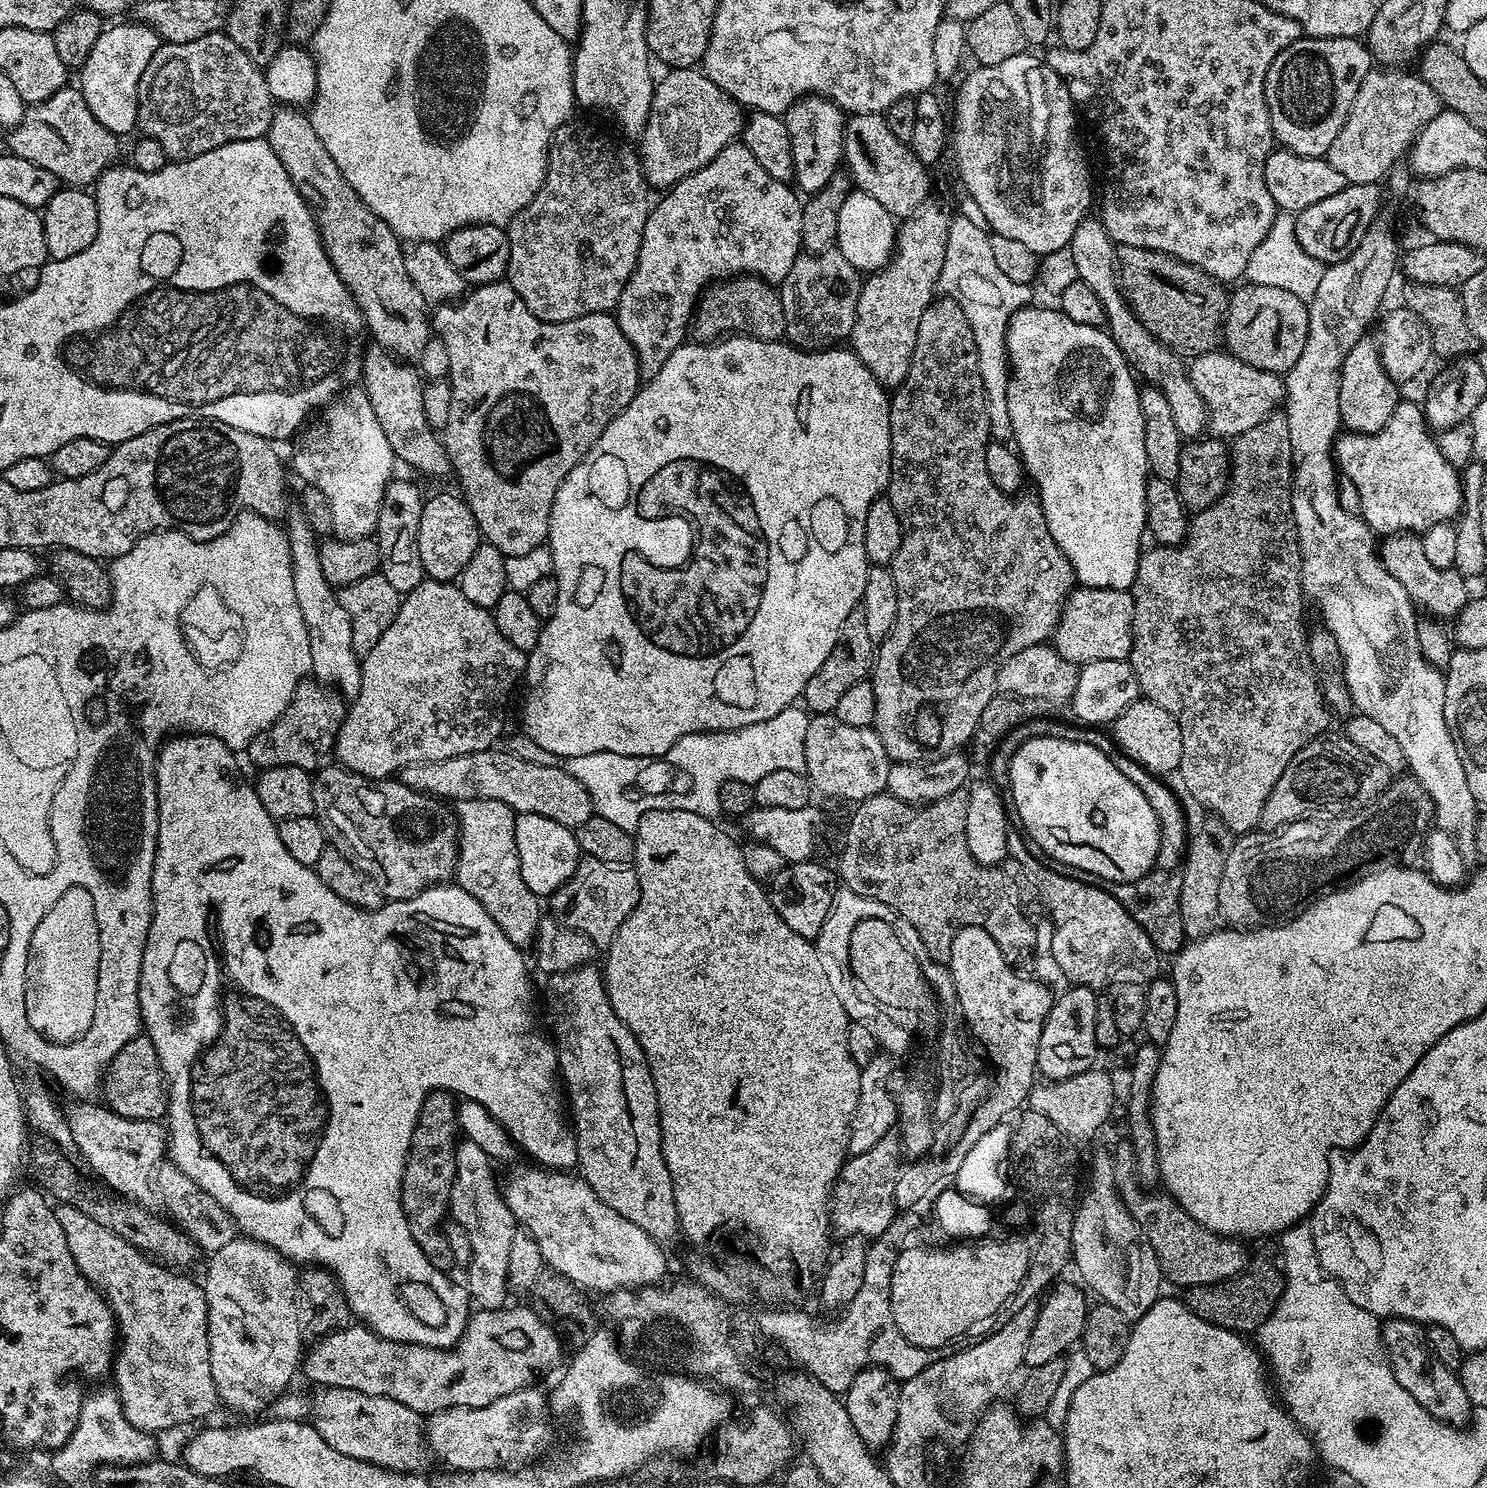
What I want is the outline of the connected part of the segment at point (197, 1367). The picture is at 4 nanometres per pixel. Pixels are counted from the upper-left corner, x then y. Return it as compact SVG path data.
M57 1203L55 1205L56 1217L62 1226L62 1234L66 1234L66 1246L70 1246L70 1254L74 1254L74 1262L82 1274L90 1283L96 1287L96 1291L104 1297L112 1306L112 1313L116 1316L116 1326L119 1332L118 1347L114 1357L114 1389L121 1398L121 1410L123 1415L127 1417L130 1423L138 1428L145 1430L151 1434L159 1434L163 1428L176 1428L179 1424L188 1424L191 1420L200 1420L203 1416L208 1416L218 1407L218 1399L216 1395L216 1386L214 1379L211 1378L210 1372L210 1342L208 1341L208 1318L207 1318L207 1299L204 1297L203 1287L199 1283L196 1284L188 1277L188 1274L177 1274L173 1269L147 1257L143 1252L138 1251L130 1242L126 1242L122 1238L118 1238L118 1234L114 1234L110 1230L106 1230L106 1226L102 1226L98 1222L94 1222L94 1218L90 1218L90 1214L86 1214L81 1208L75 1208L73 1204Z

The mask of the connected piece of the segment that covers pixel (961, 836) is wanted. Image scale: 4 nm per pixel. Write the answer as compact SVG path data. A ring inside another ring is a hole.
M961 790L951 792L942 798L932 801L931 804L925 804L916 807L906 802L902 802L897 796L889 796L887 791L879 792L876 796L871 796L865 800L859 801L855 805L856 808L852 812L852 817L848 820L848 829L844 832L844 849L840 852L840 872L838 868L838 876L842 879L843 887L848 888L854 894L870 898L874 902L882 902L886 906L890 906L902 918L906 918L906 922L910 922L910 926L914 926L914 930L918 930L918 938L922 945L925 946L930 958L939 964L947 965L950 958L950 942L954 942L954 934L958 934L958 930L962 930L966 926L978 926L982 930L986 930L986 934L990 934L990 938L994 938L994 942L998 942L998 950L1002 950L1002 954L1007 956L1009 961L1016 962L1019 956L1024 956L1033 951L1036 946L1036 924L1030 919L1029 914L1020 907L1019 901L1013 892L1011 882L1006 878L1003 867L997 866L987 868L984 864L979 864L970 854L970 846L966 846L966 802L968 801L967 791Z

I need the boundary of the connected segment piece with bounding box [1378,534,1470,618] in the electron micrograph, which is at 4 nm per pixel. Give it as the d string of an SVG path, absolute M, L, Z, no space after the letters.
M1397 534L1383 537L1378 548L1378 555L1386 570L1402 582L1406 594L1412 599L1413 605L1421 606L1425 604L1429 608L1431 615L1436 618L1454 618L1464 609L1465 604L1470 599L1468 584L1463 575L1455 568L1439 568L1426 559L1426 554L1422 550L1420 536L1416 534Z

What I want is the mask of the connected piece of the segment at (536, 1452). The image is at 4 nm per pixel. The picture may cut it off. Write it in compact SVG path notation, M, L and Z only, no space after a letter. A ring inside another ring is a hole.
M536 1386L514 1390L490 1406L447 1408L426 1420L426 1439L433 1457L452 1470L477 1472L490 1468L515 1470L539 1461L552 1444L550 1404Z

